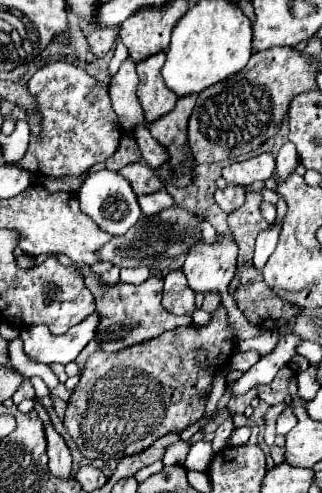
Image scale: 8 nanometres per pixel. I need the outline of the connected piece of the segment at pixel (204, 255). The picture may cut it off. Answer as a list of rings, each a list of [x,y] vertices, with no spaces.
[[[217,237],[215,245],[199,241],[185,259],[183,273],[195,293],[223,293],[237,269],[237,243]]]

